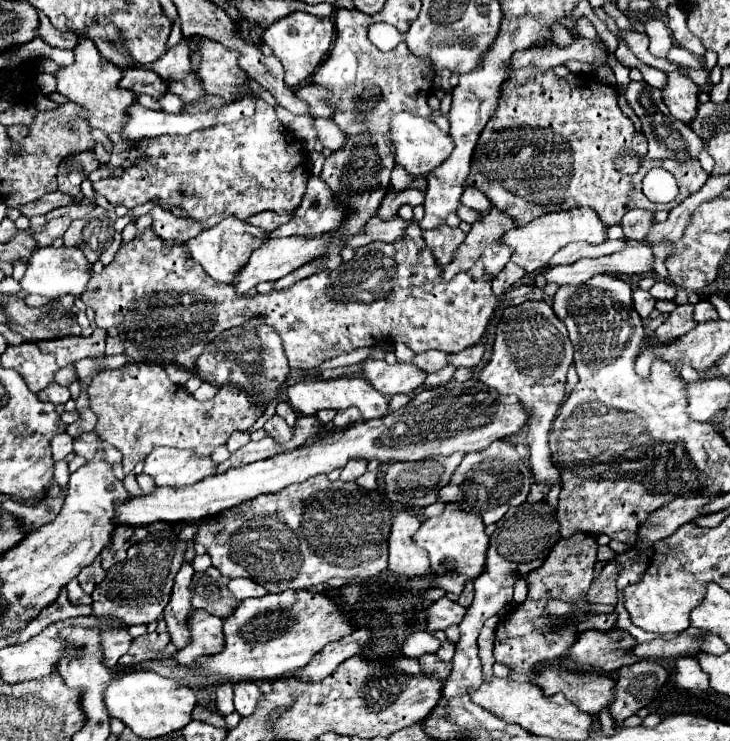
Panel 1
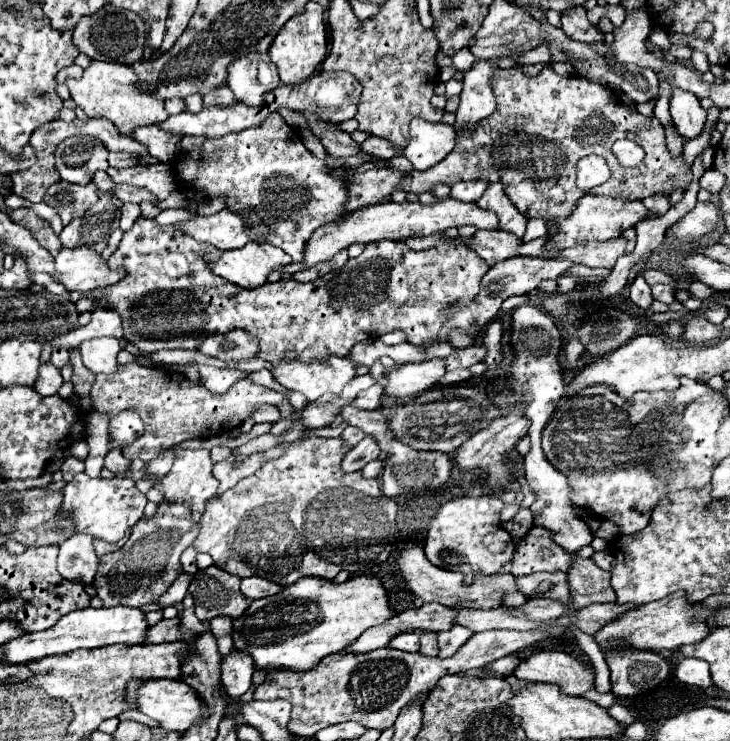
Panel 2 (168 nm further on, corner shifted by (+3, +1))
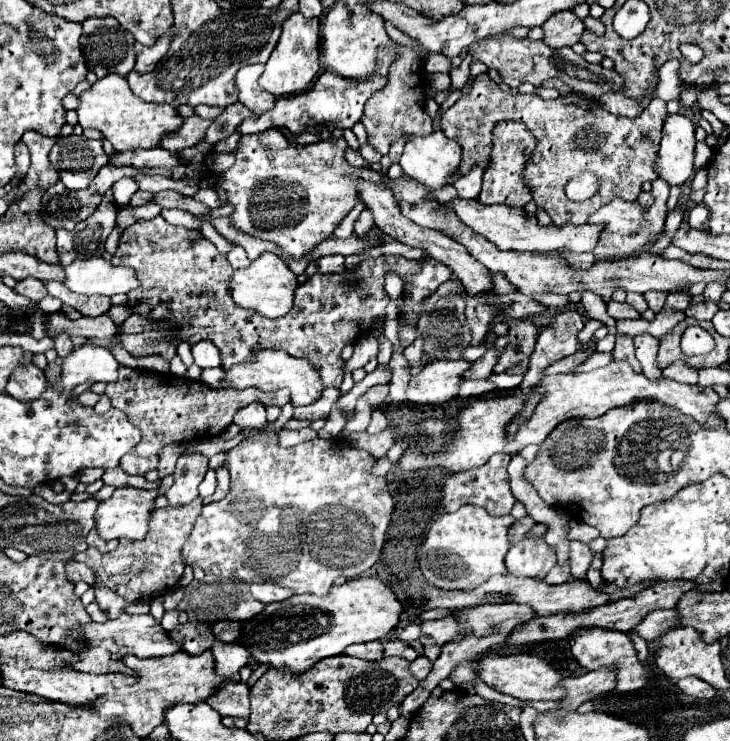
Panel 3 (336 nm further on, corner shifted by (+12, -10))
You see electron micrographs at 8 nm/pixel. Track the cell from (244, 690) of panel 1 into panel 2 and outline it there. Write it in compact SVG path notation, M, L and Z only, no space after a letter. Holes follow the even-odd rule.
M233 650L225 662L221 664L221 686L225 694L233 700L243 696L251 688L251 674L253 674L253 660L243 652Z

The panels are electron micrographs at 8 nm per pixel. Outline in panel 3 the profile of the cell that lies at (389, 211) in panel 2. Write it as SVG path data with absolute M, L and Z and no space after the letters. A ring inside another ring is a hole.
M454 199L450 203L446 203L446 207L454 207L454 213L458 215L458 219L462 223L466 223L468 227L474 229L474 233L486 237L490 243L494 243L496 247L504 249L504 251L558 251L558 249L568 249L568 251L592 251L592 247L596 247L598 239L600 239L600 225L572 225L566 223L562 227L558 225L540 225L536 217L530 217L528 211L524 209L514 209L508 205L482 205L480 201L472 199Z

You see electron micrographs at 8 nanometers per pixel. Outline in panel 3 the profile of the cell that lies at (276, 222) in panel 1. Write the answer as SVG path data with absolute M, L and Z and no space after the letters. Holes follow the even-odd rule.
M234 245L232 251L226 255L226 259L230 261L230 265L232 265L234 269L244 269L244 267L248 267L248 263L250 263L246 251L244 251L240 245Z

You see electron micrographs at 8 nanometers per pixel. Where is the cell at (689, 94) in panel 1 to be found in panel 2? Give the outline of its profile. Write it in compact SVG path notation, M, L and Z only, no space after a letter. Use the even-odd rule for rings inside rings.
M673 88L669 112L677 132L685 140L699 136L699 132L703 130L707 112L703 110L699 98L693 92L681 92L681 88Z

